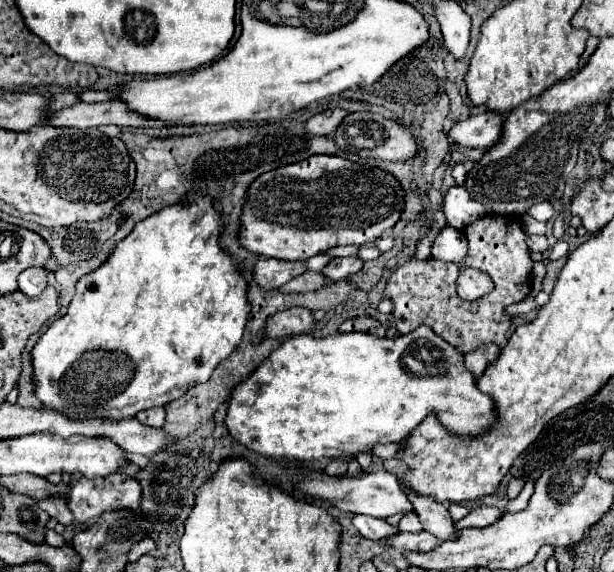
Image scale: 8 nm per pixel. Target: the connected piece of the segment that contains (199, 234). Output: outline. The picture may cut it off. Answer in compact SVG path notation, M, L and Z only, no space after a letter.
M197 195L193 203L177 203L161 209L159 213L147 217L145 221L139 221L131 231L131 235L117 243L109 259L99 269L95 269L89 275L83 275L77 281L77 291L69 303L67 313L51 323L51 327L39 337L39 341L31 351L33 391L45 409L55 409L65 417L81 419L81 421L87 421L87 417L99 417L103 421L121 421L127 417L135 417L143 409L165 407L167 403L183 397L183 393L187 393L191 385L205 383L211 377L213 369L221 363L221 359L227 359L229 353L241 343L245 323L251 311L251 305L247 303L247 283L237 273L237 265L233 263L233 259L219 247L221 227L223 227L223 221L215 211L213 203L207 197Z

